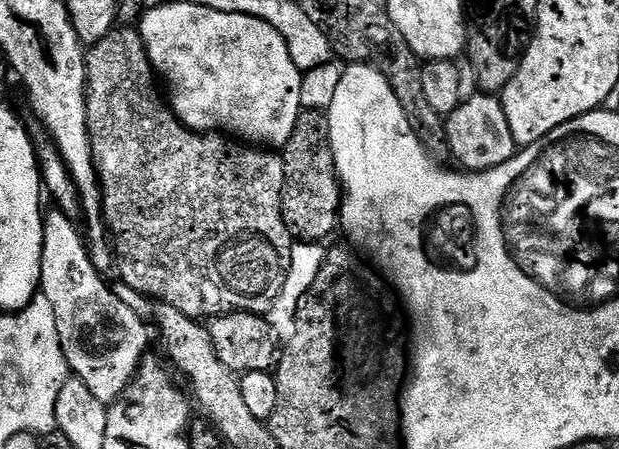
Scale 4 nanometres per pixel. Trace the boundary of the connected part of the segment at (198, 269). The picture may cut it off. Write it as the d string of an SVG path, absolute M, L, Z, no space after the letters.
M116 27L105 39L90 46L87 58L87 126L93 147L95 169L99 172L99 187L103 190L103 220L109 230L109 241L113 246L113 257L117 262L117 273L135 293L144 293L156 302L163 302L194 319L221 317L224 313L266 314L273 301L281 295L290 269L290 251L293 244L291 232L285 227L283 218L283 158L278 152L263 147L252 147L240 143L218 132L197 133L182 125L175 110L165 100L164 94L155 90L157 74L147 58L147 48L138 28Z

